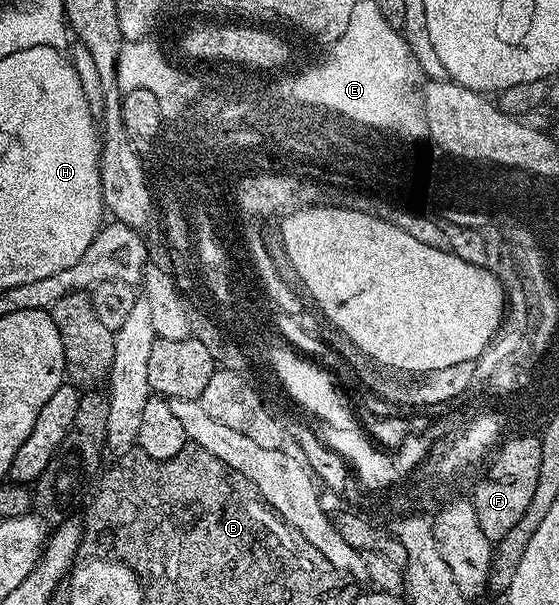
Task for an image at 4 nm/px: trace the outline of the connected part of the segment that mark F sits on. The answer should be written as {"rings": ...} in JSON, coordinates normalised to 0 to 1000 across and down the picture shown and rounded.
{"rings":[[[919,717],[889,742],[886,757],[868,775],[877,793],[860,788],[848,807],[844,831],[852,843],[852,856],[859,863],[859,876],[866,876],[878,896],[889,896],[937,856],[937,843],[952,830],[952,817],[959,812],[959,797],[966,792],[966,737],[968,726],[955,717]]]}

